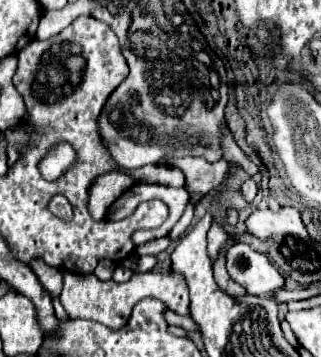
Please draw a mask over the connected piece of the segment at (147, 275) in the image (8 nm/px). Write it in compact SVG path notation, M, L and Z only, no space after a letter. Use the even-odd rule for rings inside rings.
M64 272L64 288L60 294L60 302L70 318L82 318L82 320L92 320L92 322L102 322L104 326L116 330L122 328L128 322L128 316L134 308L134 304L142 298L157 298L164 302L167 308L180 314L188 316L190 310L190 298L188 298L188 286L182 274L176 272L144 272L144 274L134 274L128 282L116 284L114 280L102 282L94 274L86 276L76 276L70 272Z

